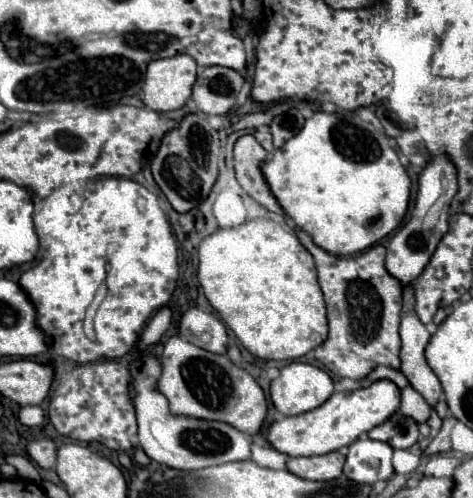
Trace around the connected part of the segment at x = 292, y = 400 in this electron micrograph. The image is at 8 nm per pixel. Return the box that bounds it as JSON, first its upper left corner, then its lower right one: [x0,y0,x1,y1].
[270,362,334,416]

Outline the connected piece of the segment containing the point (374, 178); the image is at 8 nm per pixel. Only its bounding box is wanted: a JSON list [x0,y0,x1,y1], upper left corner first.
[260,112,412,256]

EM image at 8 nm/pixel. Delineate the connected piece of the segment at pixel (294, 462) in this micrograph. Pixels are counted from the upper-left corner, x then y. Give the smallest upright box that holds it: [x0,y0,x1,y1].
[288,452,344,480]

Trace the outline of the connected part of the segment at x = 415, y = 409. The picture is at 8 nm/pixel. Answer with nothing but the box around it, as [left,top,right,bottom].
[400,386,430,422]

